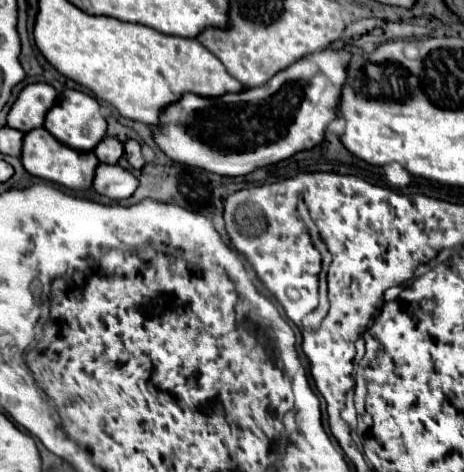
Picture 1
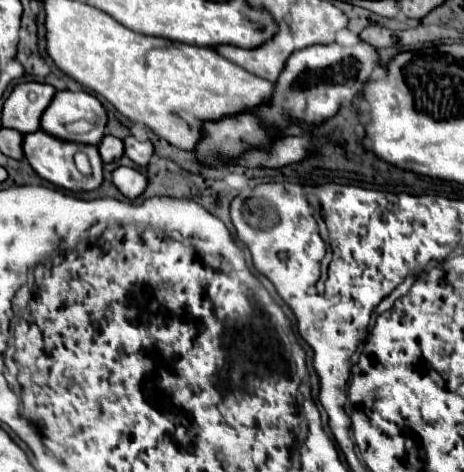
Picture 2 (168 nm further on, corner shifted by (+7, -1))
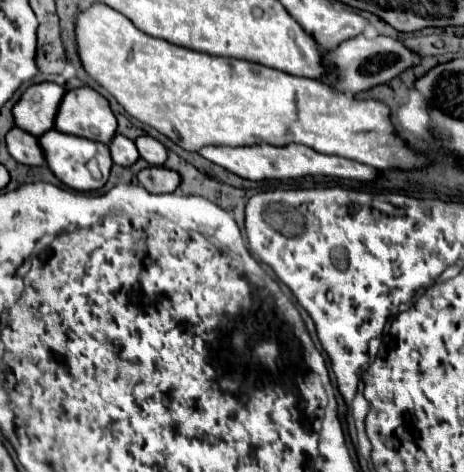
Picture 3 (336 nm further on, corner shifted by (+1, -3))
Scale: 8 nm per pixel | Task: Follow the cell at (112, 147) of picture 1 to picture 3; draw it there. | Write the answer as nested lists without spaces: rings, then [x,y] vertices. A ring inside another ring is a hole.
[[[115,134],[115,138],[109,144],[109,150],[111,150],[113,162],[119,166],[131,166],[139,160],[139,152],[137,152],[135,142],[121,136],[121,134]]]

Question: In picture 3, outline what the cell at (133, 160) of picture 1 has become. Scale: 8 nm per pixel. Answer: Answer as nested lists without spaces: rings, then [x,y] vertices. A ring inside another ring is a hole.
[[[141,136],[141,138],[135,140],[135,144],[137,144],[137,150],[139,150],[141,158],[147,160],[149,164],[153,164],[153,166],[163,166],[163,164],[165,164],[165,160],[167,160],[167,150],[165,150],[165,146],[163,146],[161,142],[157,142],[155,138],[151,138],[151,136]]]

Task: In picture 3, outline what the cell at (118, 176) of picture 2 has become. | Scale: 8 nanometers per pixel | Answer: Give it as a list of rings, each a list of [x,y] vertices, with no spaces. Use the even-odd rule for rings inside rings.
[[[149,166],[137,174],[139,184],[149,192],[175,192],[181,184],[181,176],[175,170],[163,166]]]

